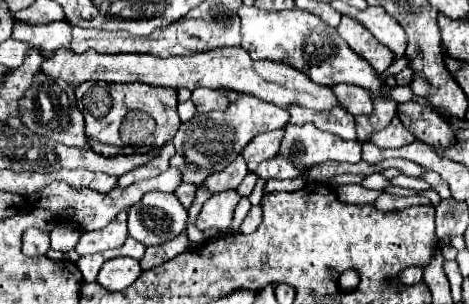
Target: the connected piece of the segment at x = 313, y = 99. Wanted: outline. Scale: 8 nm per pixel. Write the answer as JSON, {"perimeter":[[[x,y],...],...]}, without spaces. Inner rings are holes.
{"perimeter":[[[222,47],[218,51],[206,51],[202,55],[188,55],[188,57],[170,57],[170,59],[158,59],[152,55],[134,55],[134,53],[118,53],[118,55],[102,55],[98,51],[86,51],[82,55],[76,55],[74,51],[58,49],[52,57],[44,59],[40,65],[40,71],[44,75],[50,75],[54,79],[64,79],[66,83],[80,85],[84,81],[108,81],[108,83],[146,83],[152,87],[172,87],[172,89],[198,89],[198,87],[210,87],[210,89],[226,89],[236,93],[250,93],[258,99],[264,99],[268,103],[274,103],[278,107],[306,107],[314,111],[330,111],[334,107],[340,107],[338,97],[330,87],[316,85],[308,79],[306,73],[296,71],[294,67],[288,67],[280,61],[254,61],[242,47]]]}

